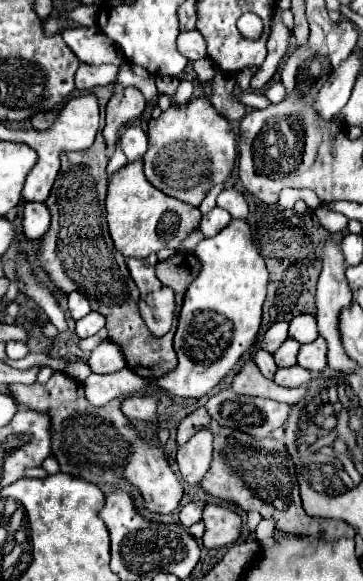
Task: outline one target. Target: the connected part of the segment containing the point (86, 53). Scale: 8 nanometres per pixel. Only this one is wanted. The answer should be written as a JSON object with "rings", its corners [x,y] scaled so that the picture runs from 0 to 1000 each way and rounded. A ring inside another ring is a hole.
{"rings":[[[182,48],[165,55],[193,86],[237,110],[342,110],[336,86],[270,48]]]}

